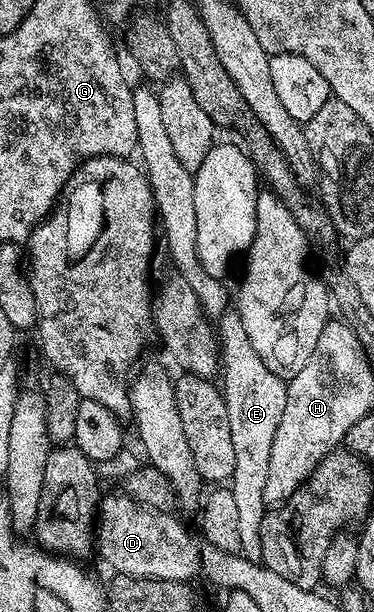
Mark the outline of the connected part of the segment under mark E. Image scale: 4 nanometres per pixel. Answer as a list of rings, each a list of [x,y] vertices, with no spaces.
[[[226,310],[219,317],[219,362],[223,367],[223,376],[225,372],[225,384],[223,383],[223,391],[227,402],[227,418],[231,422],[231,446],[235,446],[235,470],[233,471],[233,479],[231,487],[235,494],[235,510],[239,517],[239,542],[241,543],[241,552],[247,559],[257,562],[261,560],[261,544],[263,530],[261,527],[265,524],[265,511],[267,505],[265,503],[265,491],[267,490],[267,470],[271,470],[271,442],[275,438],[275,434],[279,430],[279,422],[283,418],[283,410],[287,402],[287,384],[281,377],[271,374],[271,370],[267,370],[267,366],[263,366],[263,360],[259,358],[259,354],[255,354],[255,346],[251,346],[251,342],[247,338],[247,330],[243,330],[243,322],[241,321],[241,313],[236,310]]]

